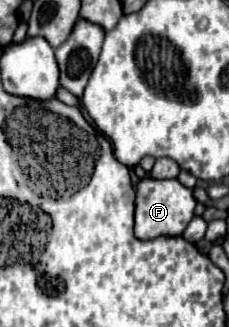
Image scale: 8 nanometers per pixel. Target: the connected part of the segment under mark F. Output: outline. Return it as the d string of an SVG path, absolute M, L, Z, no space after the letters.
M145 178L137 186L137 212L135 212L135 236L139 240L151 240L159 236L181 236L193 218L195 198L189 188L175 180L153 180Z

